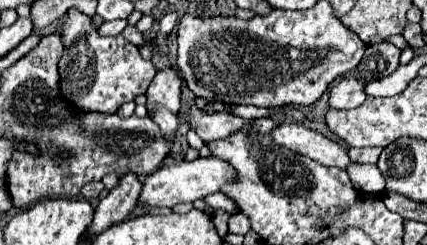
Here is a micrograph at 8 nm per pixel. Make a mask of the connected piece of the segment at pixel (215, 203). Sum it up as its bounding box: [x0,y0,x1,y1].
[204,193,236,211]

